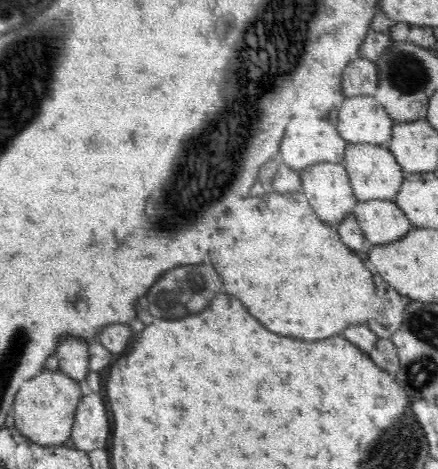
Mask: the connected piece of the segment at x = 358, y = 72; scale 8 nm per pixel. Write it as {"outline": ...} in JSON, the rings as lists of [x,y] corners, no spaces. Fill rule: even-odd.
{"outline":[[[356,58],[344,69],[342,90],[347,97],[374,97],[379,87],[379,74],[373,61],[366,58]]]}

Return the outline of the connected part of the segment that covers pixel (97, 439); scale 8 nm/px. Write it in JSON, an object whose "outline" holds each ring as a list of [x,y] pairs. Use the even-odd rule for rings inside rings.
{"outline":[[[84,391],[78,403],[70,438],[78,450],[89,453],[106,448],[110,436],[108,410],[100,394]]]}

